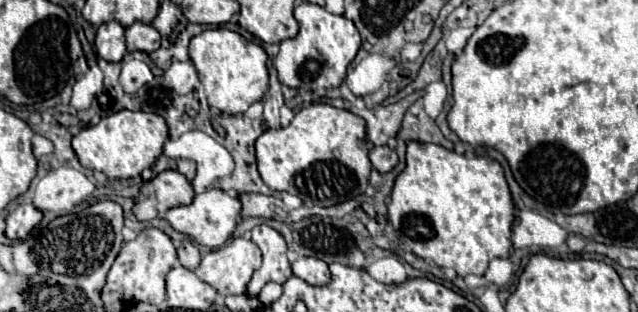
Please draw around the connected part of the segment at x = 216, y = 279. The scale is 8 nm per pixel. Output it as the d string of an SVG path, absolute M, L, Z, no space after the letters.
M233 239L223 247L203 253L195 275L215 287L219 295L241 295L253 275L261 267L261 251L249 239Z

